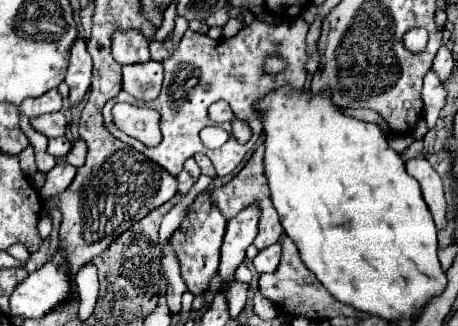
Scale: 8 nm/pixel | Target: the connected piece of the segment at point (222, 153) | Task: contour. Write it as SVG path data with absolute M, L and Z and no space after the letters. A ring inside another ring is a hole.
M290 18L290 20L282 20L278 24L266 24L262 20L254 20L250 26L240 30L236 36L224 38L224 40L212 40L204 34L196 34L196 32L188 30L184 34L180 46L176 48L176 52L166 62L162 62L164 64L162 92L154 102L150 102L150 108L158 110L162 116L160 118L160 130L164 136L162 144L156 148L146 148L142 142L138 142L126 134L114 134L114 136L118 140L130 144L134 150L142 152L152 162L160 164L172 176L178 176L182 172L182 164L186 162L186 158L194 156L196 152L202 152L212 160L218 176L230 174L244 160L244 156L254 148L256 140L262 136L262 122L260 122L258 110L256 110L258 100L264 98L264 94L270 94L272 90L276 90L280 86L292 86L294 90L304 88L304 82L306 82L304 64L308 58L306 32L308 32L308 22L304 18ZM268 56L284 58L286 68L278 74L268 74L264 70L264 62ZM218 100L226 100L232 106L234 116L246 120L252 126L254 134L248 144L240 144L234 136L230 136L228 142L222 144L218 150L208 150L200 142L198 134L206 126L220 126L228 134L232 134L230 122L216 124L208 118L210 104L214 104Z

